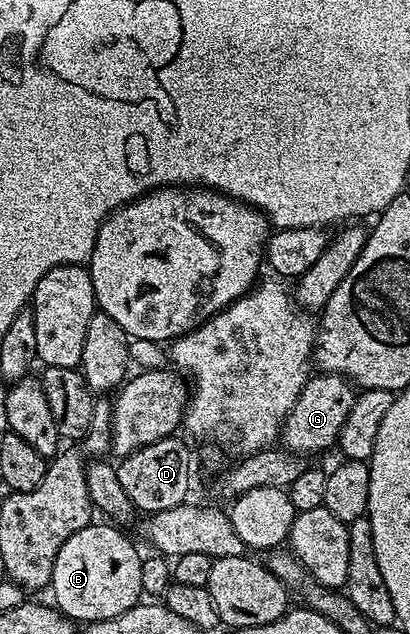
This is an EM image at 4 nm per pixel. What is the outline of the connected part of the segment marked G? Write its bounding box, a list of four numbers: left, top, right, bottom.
[281,375,357,454]

